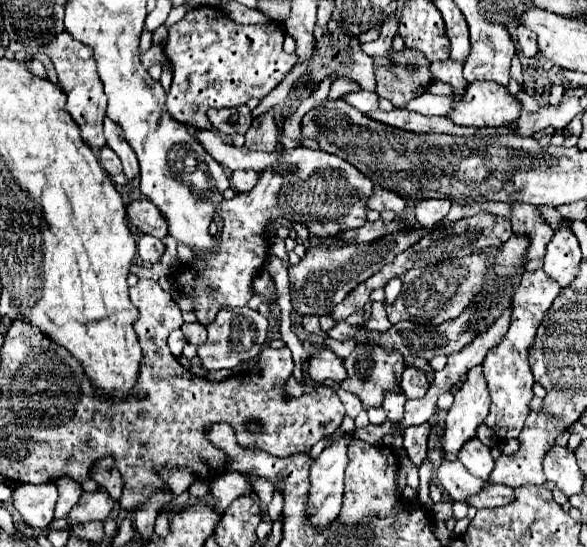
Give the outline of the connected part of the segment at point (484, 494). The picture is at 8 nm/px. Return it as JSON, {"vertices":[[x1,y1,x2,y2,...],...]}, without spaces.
{"vertices":[[489,483,481,493,467,499,467,503,477,509,509,505,511,501,513,501,513,487,503,487,503,485,493,485,493,483]]}

